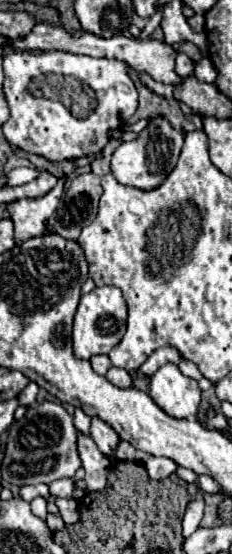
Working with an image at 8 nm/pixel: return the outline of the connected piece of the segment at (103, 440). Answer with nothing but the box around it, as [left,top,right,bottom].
[89,416,119,456]

